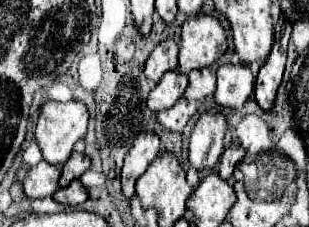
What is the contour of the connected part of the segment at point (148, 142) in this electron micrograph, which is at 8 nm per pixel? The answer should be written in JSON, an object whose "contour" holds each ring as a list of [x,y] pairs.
{"contour":[[[142,131],[138,133],[136,141],[132,143],[132,149],[128,151],[128,157],[124,159],[122,167],[122,191],[124,197],[132,197],[136,191],[136,177],[144,173],[144,169],[156,159],[160,153],[160,139],[156,133]]]}

